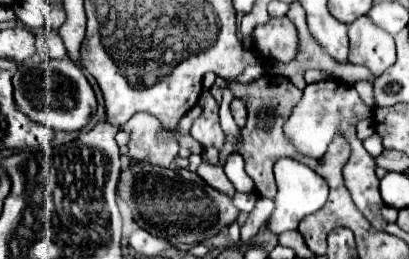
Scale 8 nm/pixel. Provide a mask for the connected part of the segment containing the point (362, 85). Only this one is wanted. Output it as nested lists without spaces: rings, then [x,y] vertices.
[[[358,81],[353,86],[358,92],[361,100],[370,108],[375,107],[373,84],[370,81]]]

